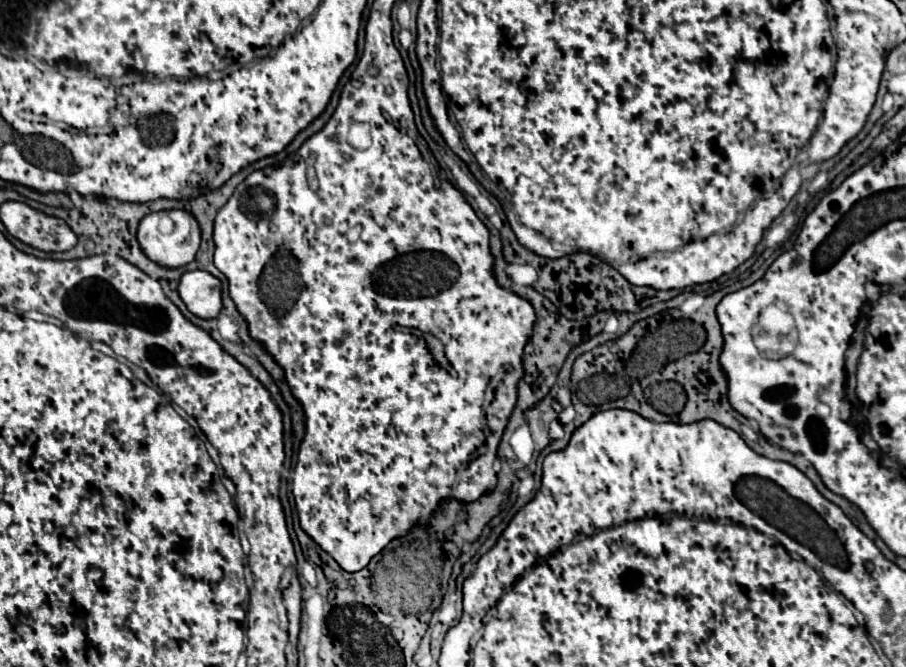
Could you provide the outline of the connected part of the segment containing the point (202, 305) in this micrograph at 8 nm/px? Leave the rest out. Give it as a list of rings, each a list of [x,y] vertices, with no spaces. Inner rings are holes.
[[[203,270],[185,272],[179,280],[179,296],[187,310],[201,320],[213,320],[221,310],[221,282]]]

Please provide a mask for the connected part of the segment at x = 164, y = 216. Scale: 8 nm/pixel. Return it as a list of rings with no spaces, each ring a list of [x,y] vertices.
[[[167,210],[167,212],[155,212],[155,214],[145,216],[137,228],[137,240],[139,240],[139,246],[143,248],[143,254],[151,262],[155,262],[163,268],[175,270],[175,268],[189,264],[195,258],[195,254],[199,250],[201,232],[199,232],[199,224],[195,222],[195,218],[189,212]]]

